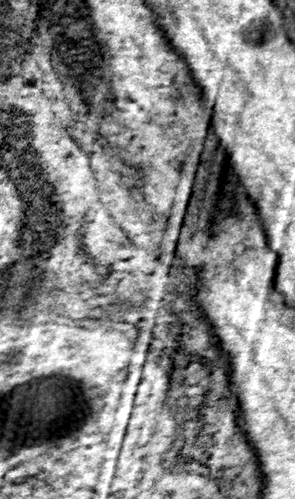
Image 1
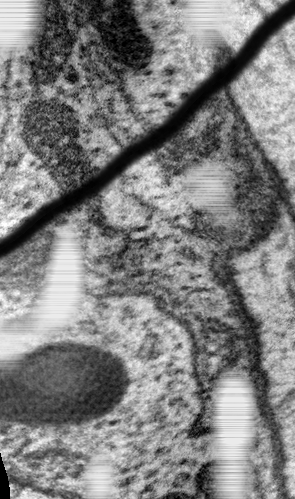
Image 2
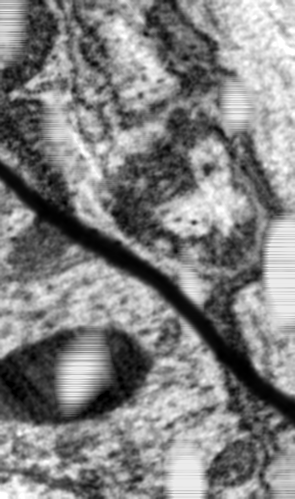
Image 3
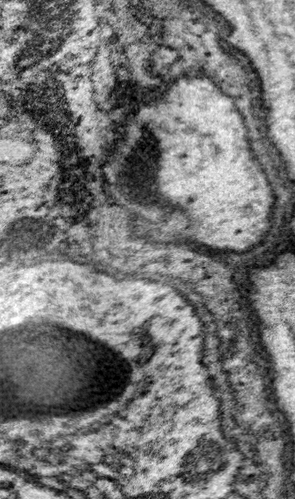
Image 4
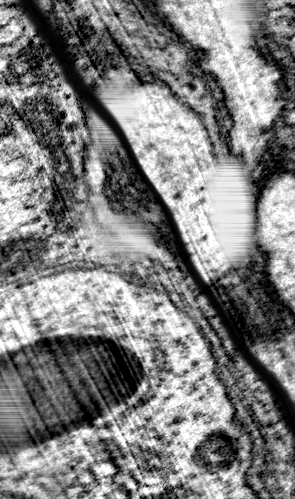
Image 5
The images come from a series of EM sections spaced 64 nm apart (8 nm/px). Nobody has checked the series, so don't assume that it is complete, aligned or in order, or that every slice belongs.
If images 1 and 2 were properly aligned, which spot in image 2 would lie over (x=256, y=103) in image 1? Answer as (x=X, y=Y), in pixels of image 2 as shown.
(x=261, y=66)

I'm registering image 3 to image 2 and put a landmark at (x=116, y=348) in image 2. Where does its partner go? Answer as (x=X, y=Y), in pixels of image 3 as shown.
(x=129, y=332)

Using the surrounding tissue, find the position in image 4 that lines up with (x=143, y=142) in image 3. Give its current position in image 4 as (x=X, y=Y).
(x=156, y=119)

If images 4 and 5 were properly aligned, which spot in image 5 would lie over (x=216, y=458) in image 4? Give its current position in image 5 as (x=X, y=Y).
(x=225, y=458)

